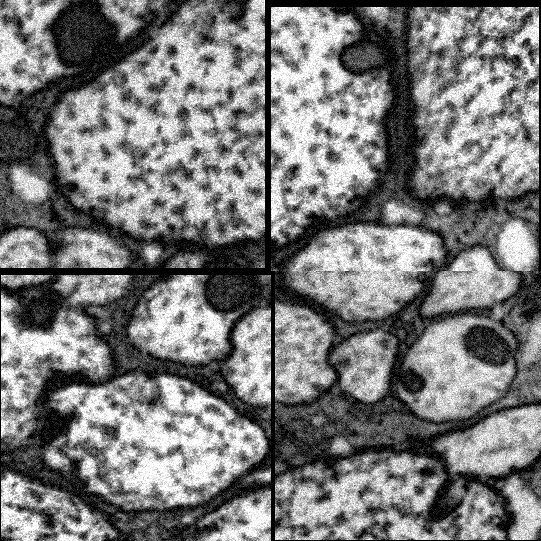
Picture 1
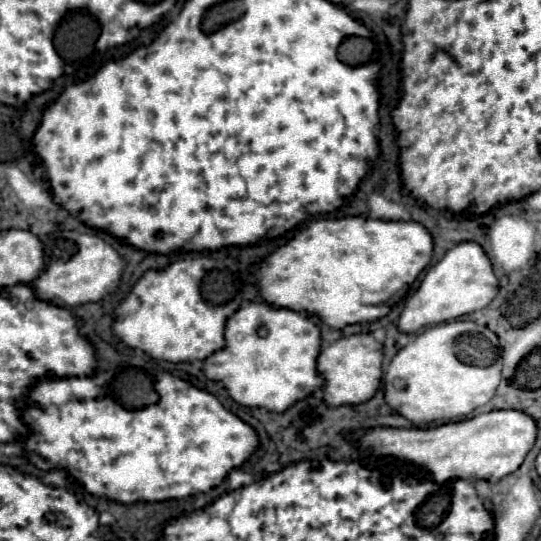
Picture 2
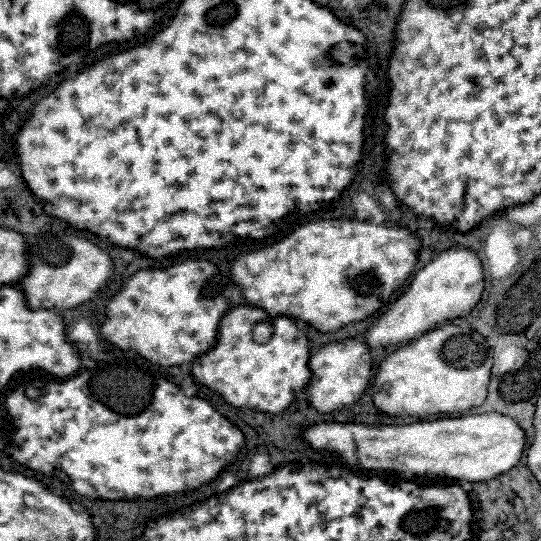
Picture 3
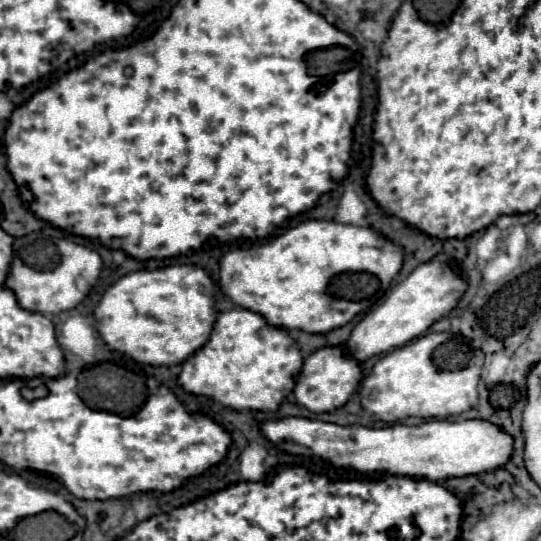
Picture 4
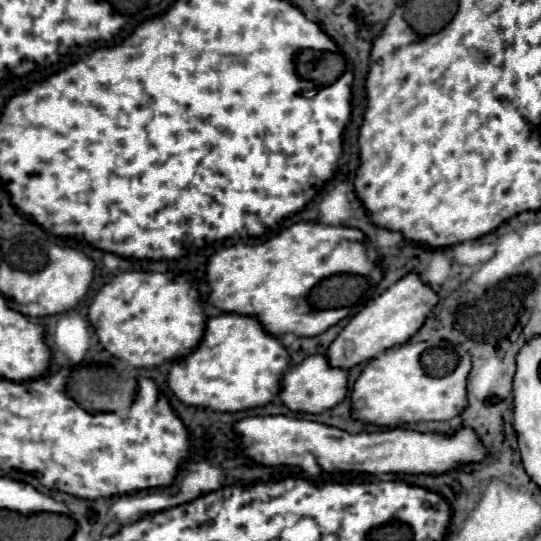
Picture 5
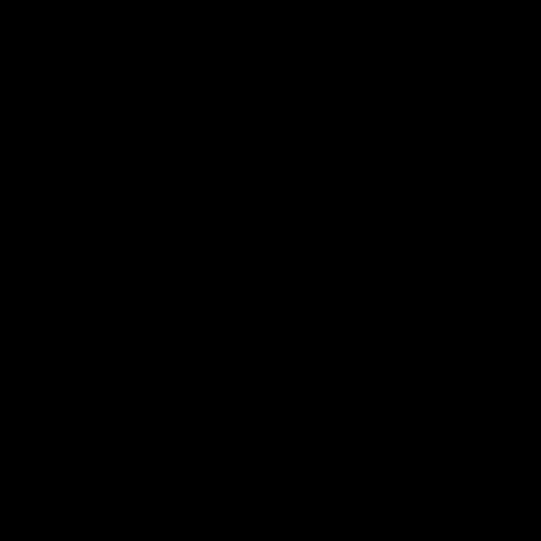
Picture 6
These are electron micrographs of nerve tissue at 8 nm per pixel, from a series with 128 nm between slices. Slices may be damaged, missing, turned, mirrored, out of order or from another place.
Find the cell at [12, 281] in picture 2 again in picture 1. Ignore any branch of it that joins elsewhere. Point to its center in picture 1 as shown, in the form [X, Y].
[22, 254]

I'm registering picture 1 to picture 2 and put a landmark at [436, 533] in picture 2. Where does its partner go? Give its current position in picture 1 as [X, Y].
[440, 531]

